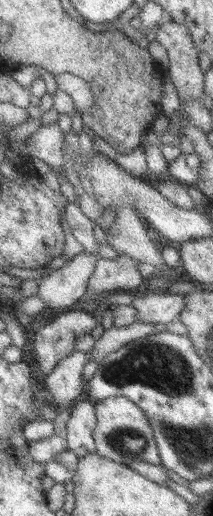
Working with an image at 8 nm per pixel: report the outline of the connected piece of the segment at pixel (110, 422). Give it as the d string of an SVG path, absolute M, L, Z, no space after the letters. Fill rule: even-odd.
M118 396L96 404L98 423L93 433L96 453L126 466L135 462L162 466L158 442L155 440L155 430L152 429L150 418L139 405L136 405L136 402L131 398Z

